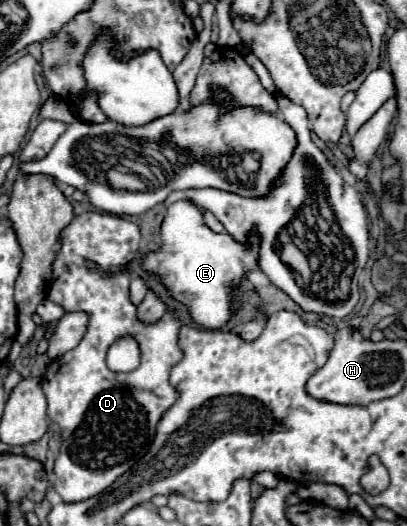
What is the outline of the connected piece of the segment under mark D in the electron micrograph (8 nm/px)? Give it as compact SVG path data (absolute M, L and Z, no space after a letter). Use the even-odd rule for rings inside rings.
M84 212L80 216L74 216L74 220L60 232L60 242L62 246L52 264L52 286L48 292L48 300L60 304L64 312L86 312L88 326L82 342L74 350L50 362L46 374L42 376L42 386L48 398L48 416L58 422L62 432L62 448L54 464L54 490L64 502L74 504L106 490L118 476L134 466L132 458L136 460L144 456L144 452L148 452L152 436L156 434L156 424L160 422L162 414L176 402L178 392L170 386L168 376L172 366L182 360L182 350L178 348L180 322L170 312L166 312L156 324L140 322L136 318L136 306L128 298L130 276L126 272L116 276L102 276L110 270L112 264L122 266L136 256L136 248L140 242L140 232L136 224L128 222L122 216L106 212ZM86 260L94 260L98 268L88 270ZM120 336L134 336L142 352L140 366L128 374L112 372L106 366L106 352Z

